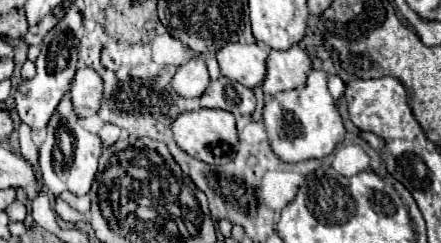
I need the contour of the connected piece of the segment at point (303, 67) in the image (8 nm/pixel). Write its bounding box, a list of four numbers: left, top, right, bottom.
[262,44,310,96]

